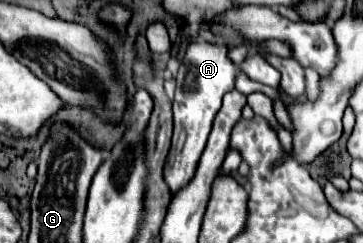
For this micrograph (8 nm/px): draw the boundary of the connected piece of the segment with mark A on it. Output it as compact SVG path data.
M195 41L189 43L185 57L181 61L179 73L177 73L177 91L173 99L173 139L171 149L165 161L163 179L167 181L167 187L171 189L171 195L175 195L183 185L187 185L199 163L200 156L206 146L211 123L221 107L221 99L227 91L235 87L235 77L239 73L237 65L229 59L231 47L219 45L219 43L205 43Z

